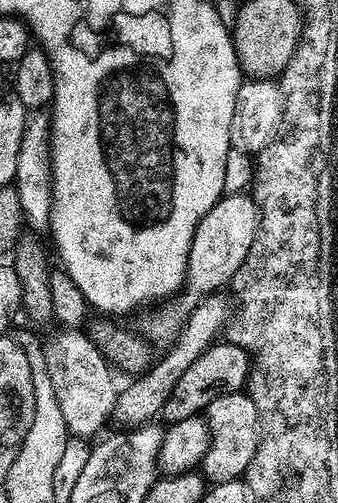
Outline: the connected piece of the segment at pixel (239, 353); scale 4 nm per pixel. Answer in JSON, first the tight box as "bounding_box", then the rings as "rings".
{"bounding_box":[161,340,248,424],"rings":[[[225,340],[209,346],[203,354],[196,356],[196,360],[192,360],[192,364],[188,364],[188,368],[184,368],[180,380],[176,380],[176,388],[172,388],[162,409],[161,421],[169,424],[199,417],[206,411],[208,404],[216,400],[216,396],[239,393],[246,383],[247,373],[248,355],[240,347],[233,346]]]}

